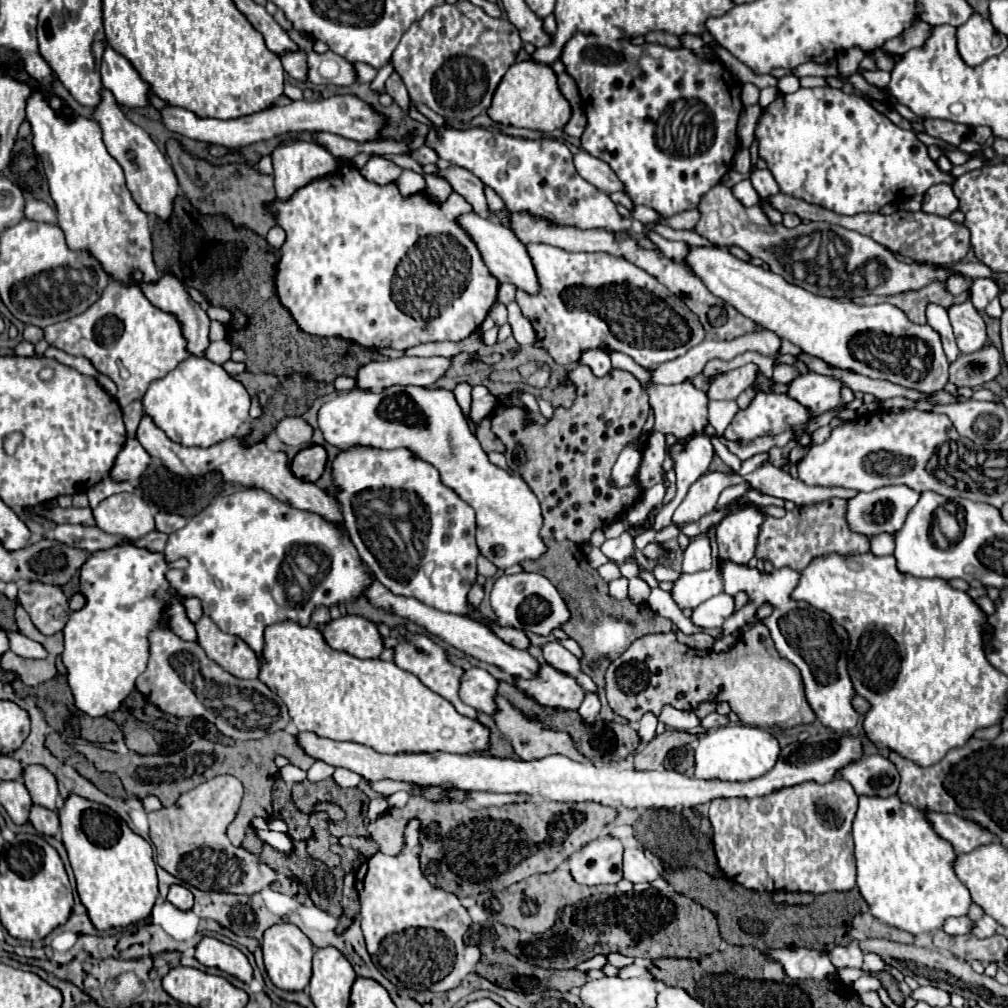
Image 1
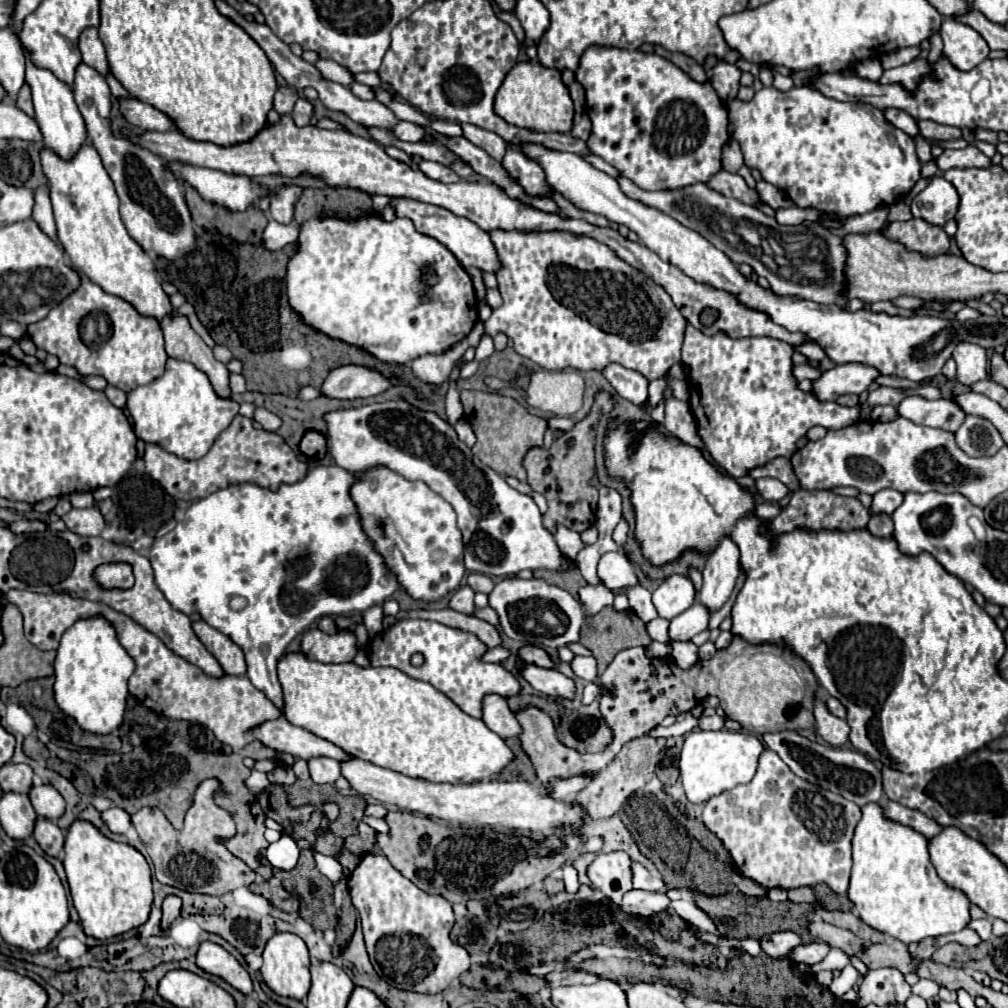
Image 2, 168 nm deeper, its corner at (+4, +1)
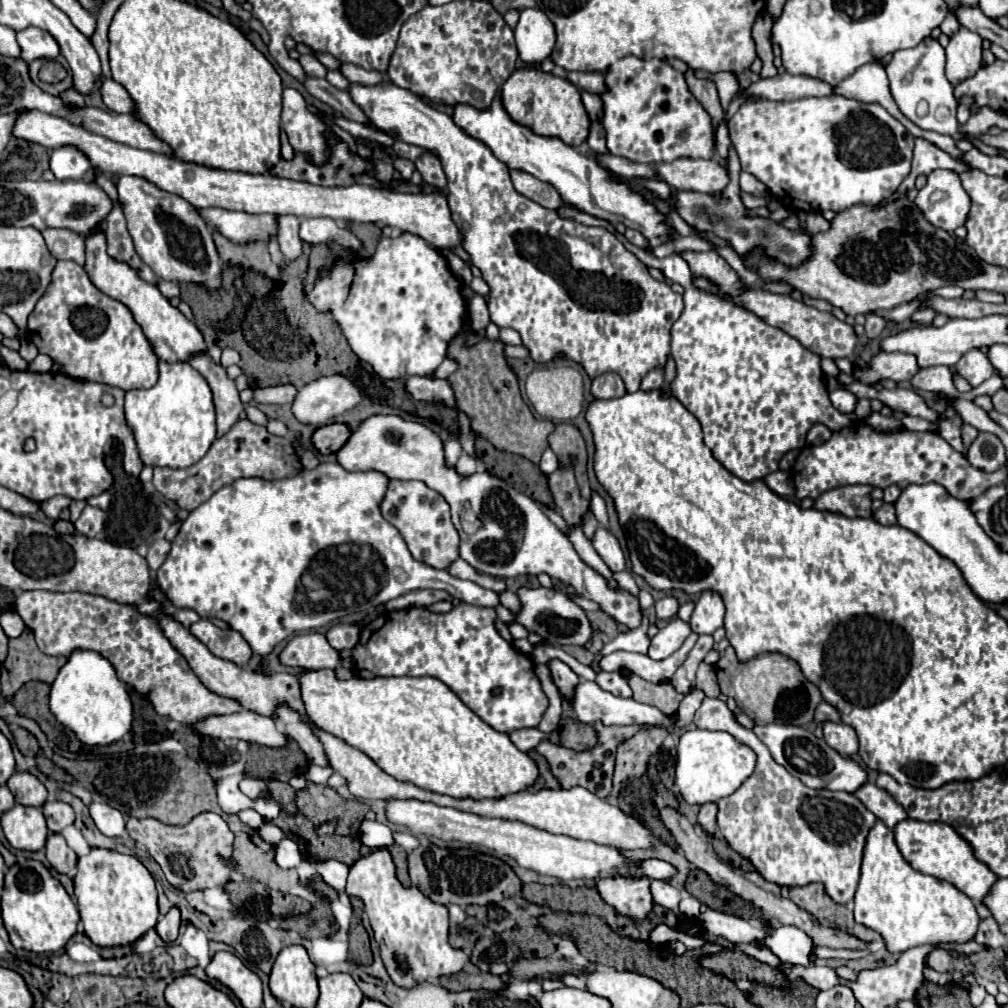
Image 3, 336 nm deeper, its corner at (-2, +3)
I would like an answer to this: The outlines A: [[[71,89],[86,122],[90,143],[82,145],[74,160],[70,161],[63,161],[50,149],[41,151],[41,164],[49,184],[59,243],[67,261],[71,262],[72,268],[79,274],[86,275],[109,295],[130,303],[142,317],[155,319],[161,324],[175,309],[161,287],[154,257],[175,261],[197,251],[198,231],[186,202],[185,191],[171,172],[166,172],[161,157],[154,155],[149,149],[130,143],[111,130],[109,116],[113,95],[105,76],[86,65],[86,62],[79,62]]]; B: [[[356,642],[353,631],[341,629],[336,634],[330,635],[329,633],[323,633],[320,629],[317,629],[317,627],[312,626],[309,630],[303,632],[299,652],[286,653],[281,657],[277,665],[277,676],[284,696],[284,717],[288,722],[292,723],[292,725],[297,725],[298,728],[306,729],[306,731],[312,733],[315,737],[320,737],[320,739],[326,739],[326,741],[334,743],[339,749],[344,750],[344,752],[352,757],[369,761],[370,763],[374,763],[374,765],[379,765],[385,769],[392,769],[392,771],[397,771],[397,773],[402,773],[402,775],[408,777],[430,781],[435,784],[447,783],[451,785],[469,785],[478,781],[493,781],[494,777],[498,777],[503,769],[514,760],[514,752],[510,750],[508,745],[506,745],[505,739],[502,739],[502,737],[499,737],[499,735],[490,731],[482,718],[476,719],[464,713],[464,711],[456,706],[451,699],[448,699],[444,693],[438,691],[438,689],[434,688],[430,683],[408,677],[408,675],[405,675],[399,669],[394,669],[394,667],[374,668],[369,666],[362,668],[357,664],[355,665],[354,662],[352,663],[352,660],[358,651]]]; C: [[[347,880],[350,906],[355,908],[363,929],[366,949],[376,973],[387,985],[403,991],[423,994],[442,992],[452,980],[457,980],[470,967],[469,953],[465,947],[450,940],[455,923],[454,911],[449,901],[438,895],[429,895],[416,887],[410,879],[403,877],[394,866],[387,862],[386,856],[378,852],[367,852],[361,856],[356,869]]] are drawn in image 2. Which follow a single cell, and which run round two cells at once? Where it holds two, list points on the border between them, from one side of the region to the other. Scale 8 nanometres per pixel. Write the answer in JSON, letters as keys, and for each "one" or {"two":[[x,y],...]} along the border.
{"A":{"two":[[90,142],[99,154],[103,168],[115,189],[121,222],[138,246],[153,257]]},"B":{"two":[[298,652],[310,660],[323,663],[351,662]]},"C":"one"}

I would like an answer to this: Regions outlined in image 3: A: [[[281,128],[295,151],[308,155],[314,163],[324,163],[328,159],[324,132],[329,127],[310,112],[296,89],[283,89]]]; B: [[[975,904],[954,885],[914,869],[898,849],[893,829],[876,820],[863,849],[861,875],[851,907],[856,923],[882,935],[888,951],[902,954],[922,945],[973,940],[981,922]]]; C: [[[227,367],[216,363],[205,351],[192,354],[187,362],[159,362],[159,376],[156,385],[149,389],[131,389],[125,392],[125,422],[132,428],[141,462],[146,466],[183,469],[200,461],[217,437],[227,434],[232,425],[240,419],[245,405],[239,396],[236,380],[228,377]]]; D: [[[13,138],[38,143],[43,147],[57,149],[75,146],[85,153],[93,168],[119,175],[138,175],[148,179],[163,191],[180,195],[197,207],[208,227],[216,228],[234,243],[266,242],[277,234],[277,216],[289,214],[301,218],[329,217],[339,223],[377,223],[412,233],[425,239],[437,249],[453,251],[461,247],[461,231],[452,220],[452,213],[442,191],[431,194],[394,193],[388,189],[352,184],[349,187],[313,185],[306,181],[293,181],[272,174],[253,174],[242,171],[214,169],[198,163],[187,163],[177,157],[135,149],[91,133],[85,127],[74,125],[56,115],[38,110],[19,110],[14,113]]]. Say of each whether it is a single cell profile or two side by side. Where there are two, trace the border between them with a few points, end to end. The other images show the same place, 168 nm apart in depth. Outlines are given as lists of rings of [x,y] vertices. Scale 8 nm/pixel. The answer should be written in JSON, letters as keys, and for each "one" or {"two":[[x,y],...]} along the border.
{"A":"one","B":"one","C":{"two":[[186,362],[203,377],[211,391],[217,436]]},"D":{"two":[[198,209],[218,207],[238,210],[247,214],[274,213],[277,215]]}}

